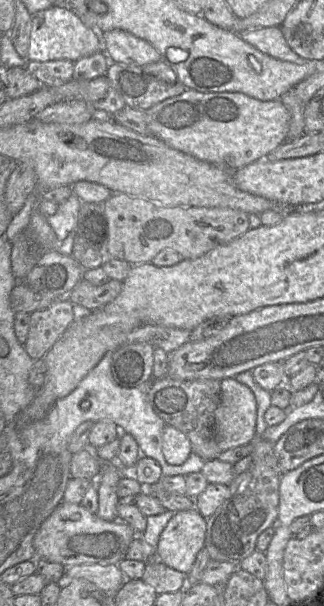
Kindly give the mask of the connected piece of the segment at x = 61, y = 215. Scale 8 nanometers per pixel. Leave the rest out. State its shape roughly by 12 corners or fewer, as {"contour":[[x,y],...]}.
{"contour":[[73,192],[46,218],[72,256],[81,203]]}

